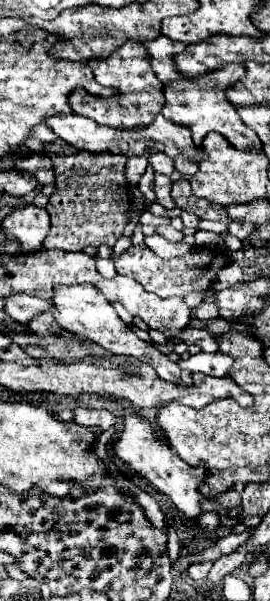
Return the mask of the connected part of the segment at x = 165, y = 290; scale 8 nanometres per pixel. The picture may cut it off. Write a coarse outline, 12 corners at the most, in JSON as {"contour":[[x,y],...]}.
{"contour":[[146,245],[114,259],[116,271],[160,297],[206,291],[232,263],[194,247],[194,261],[160,259]]}

